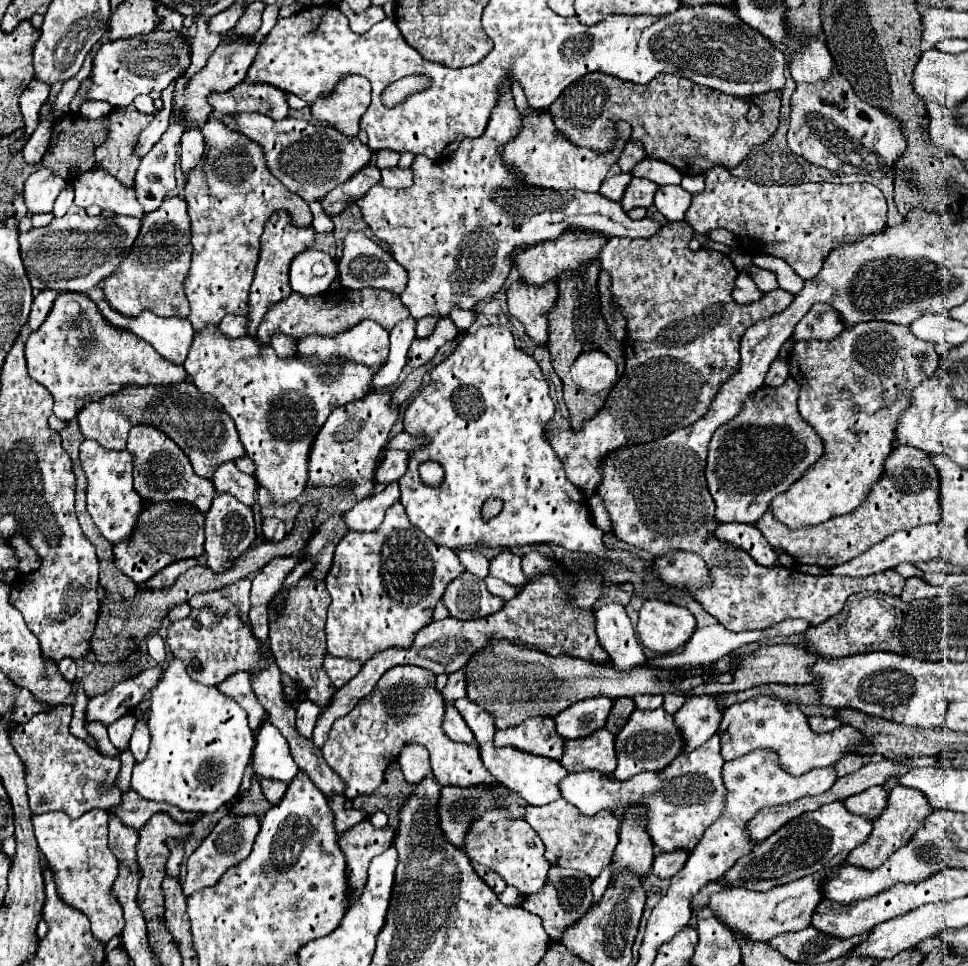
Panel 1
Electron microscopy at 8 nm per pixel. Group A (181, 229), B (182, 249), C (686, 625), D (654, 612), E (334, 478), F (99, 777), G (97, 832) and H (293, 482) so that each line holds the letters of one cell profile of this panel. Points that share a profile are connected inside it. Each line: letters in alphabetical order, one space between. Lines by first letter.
A B
C D
E
F
G
H

